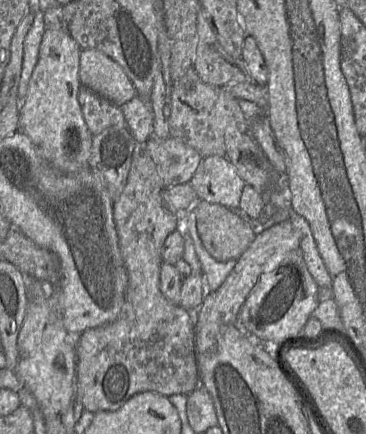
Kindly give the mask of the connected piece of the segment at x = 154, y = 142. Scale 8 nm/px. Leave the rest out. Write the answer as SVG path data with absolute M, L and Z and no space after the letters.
M152 136L144 151L156 164L164 188L190 183L203 157L180 139L159 139Z

